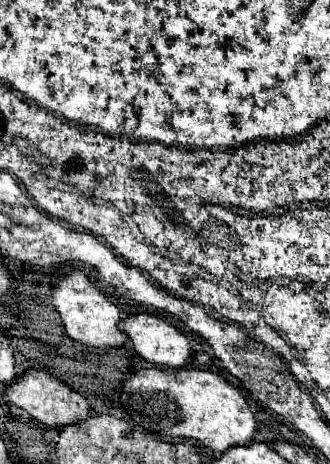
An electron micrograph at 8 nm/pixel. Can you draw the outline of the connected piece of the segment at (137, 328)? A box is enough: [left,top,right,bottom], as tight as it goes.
[119,313,193,369]

